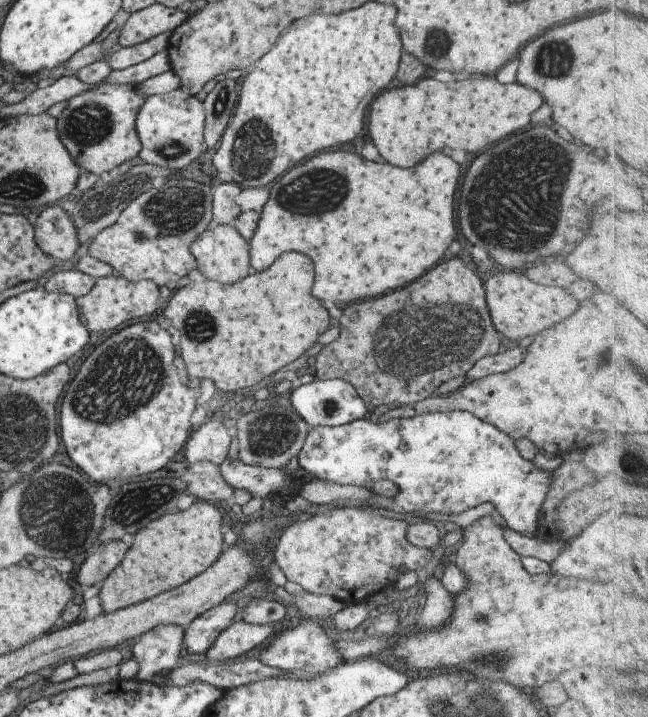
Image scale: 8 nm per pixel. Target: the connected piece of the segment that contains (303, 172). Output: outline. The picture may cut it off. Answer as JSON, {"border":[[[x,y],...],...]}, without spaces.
{"border":[[[343,150],[321,152],[309,158],[269,184],[267,200],[258,215],[255,232],[248,241],[251,268],[265,270],[281,252],[297,250],[307,254],[315,266],[313,296],[321,300],[355,302],[413,282],[419,274],[439,262],[455,233],[460,249],[470,253],[470,244],[459,230],[457,202],[459,188],[475,154],[478,152],[466,153],[465,160],[457,168],[449,156],[435,152],[417,164],[417,168],[407,170],[393,168],[385,162],[369,162]]]}

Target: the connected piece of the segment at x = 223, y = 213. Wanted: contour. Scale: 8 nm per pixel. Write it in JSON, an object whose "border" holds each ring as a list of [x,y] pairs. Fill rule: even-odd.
{"border":[[[222,183],[212,191],[212,220],[209,226],[229,225],[240,213],[236,196],[240,187],[237,183]]]}

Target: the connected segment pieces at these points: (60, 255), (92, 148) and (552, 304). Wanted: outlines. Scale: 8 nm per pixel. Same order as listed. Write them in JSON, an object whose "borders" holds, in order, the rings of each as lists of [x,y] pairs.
{"borders":[[[[59,203],[40,210],[33,226],[37,248],[53,261],[69,260],[82,247],[77,242],[73,223],[61,210]]],[[[103,83],[66,100],[65,107],[56,117],[58,140],[83,172],[98,175],[119,166],[125,160],[137,161],[140,144],[134,120],[140,106],[151,95],[138,93],[136,86]]],[[[518,270],[492,271],[492,276],[484,283],[486,302],[494,329],[507,340],[520,340],[534,336],[542,330],[561,322],[577,310],[577,302],[561,288],[540,285],[530,281]]]]}

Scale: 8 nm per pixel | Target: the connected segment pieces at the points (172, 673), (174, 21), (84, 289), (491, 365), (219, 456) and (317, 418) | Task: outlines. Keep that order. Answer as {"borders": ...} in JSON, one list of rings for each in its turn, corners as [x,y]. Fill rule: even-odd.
{"borders":[[[[246,659],[228,665],[224,663],[183,663],[168,671],[162,685],[187,686],[189,683],[206,683],[221,689],[232,689],[254,681],[287,675],[283,670],[269,668],[257,659]]],[[[155,2],[129,15],[129,18],[119,27],[117,43],[121,47],[132,47],[154,36],[172,31],[186,18],[187,12]]],[[[74,269],[49,274],[49,278],[47,278],[43,288],[47,292],[63,293],[77,298],[87,294],[93,283],[94,279],[89,275]]],[[[518,345],[507,350],[497,351],[493,356],[481,357],[472,364],[472,367],[464,374],[466,381],[476,381],[487,375],[502,373],[514,368],[521,362],[525,355],[525,348]]],[[[208,418],[194,432],[191,432],[183,445],[183,458],[187,462],[207,461],[218,465],[227,459],[227,448],[233,431],[227,430],[221,421]]],[[[315,379],[311,383],[300,385],[289,391],[289,402],[293,411],[309,426],[334,427],[361,419],[365,414],[365,403],[357,396],[355,389],[347,381],[341,379]]]]}

